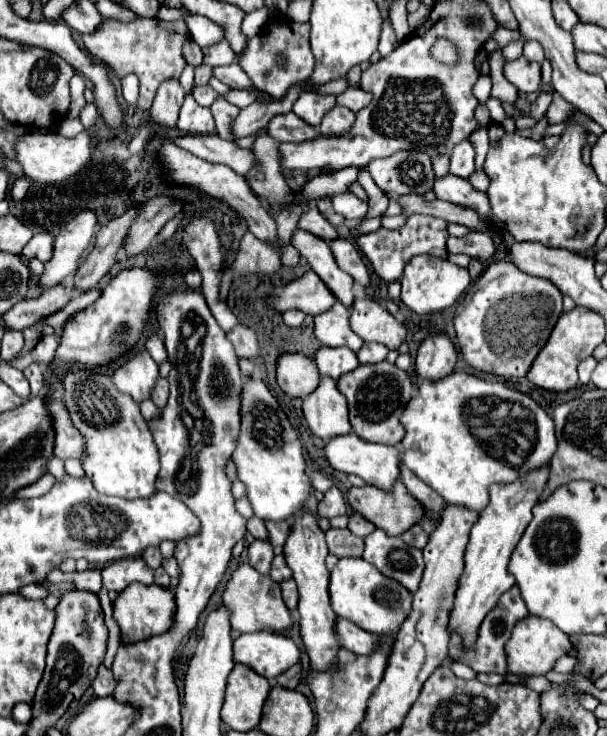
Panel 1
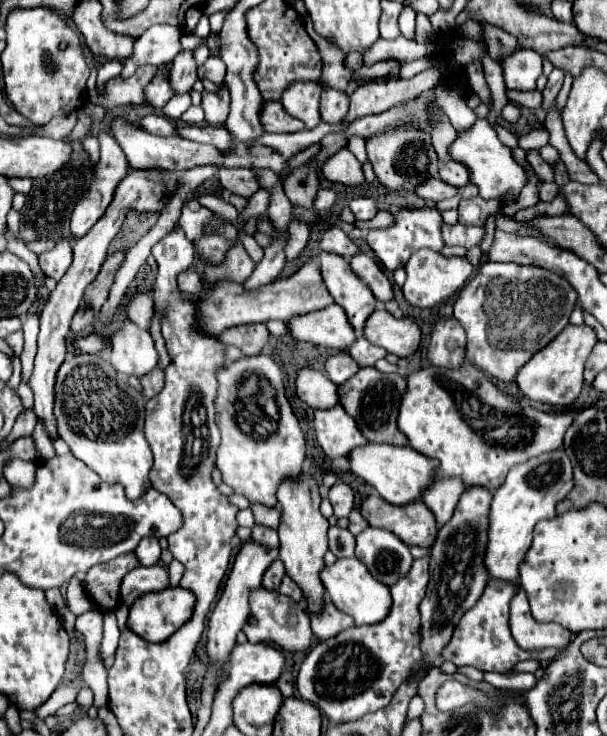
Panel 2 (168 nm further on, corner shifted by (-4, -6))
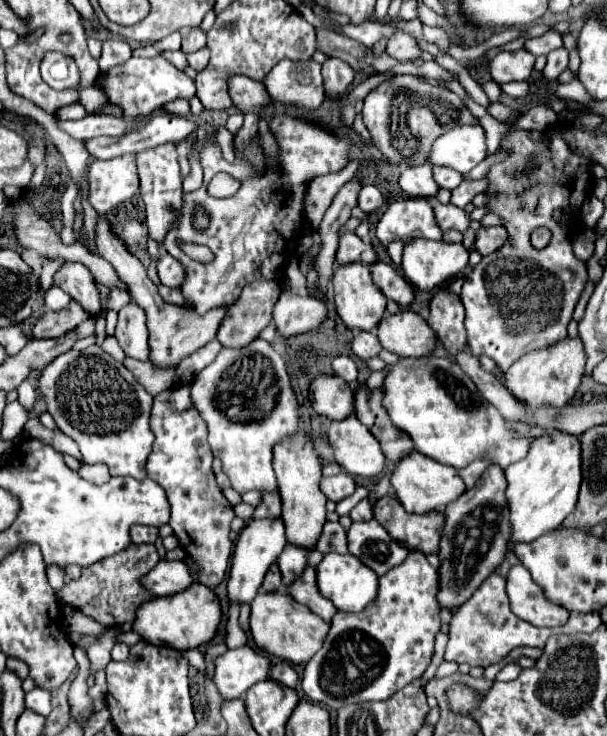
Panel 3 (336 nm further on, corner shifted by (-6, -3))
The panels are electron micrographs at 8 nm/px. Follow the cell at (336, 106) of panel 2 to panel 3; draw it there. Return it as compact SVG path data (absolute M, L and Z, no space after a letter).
M328 57L326 63L322 65L322 77L324 77L324 87L326 87L326 95L336 97L336 95L344 95L348 85L354 79L354 71L348 63L344 63L342 59L336 57Z

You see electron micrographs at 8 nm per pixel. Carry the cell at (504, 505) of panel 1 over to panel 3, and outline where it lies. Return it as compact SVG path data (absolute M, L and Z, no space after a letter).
M550 431L530 443L528 455L510 467L506 467L508 489L506 497L510 501L510 523L512 539L510 543L532 541L546 533L548 529L558 529L568 513L572 513L578 489L582 481L582 445L576 435Z

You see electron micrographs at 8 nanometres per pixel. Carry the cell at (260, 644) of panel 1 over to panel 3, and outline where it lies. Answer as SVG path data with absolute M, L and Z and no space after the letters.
M244 645L228 649L224 655L214 659L214 683L226 701L246 697L246 691L268 677L270 661Z

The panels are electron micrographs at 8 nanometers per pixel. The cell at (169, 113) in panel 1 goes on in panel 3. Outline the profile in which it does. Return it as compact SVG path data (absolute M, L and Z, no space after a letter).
M198 27L192 29L192 33L188 37L182 39L182 51L184 53L186 51L198 51L202 47L206 47L206 33L202 33Z

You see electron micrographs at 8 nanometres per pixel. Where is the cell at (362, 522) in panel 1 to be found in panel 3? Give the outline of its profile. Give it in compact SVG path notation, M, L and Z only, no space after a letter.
M368 497L362 499L362 501L350 511L350 517L352 517L352 521L368 521L368 519L372 519L374 515L372 515L372 503L370 503L370 499L368 499Z

